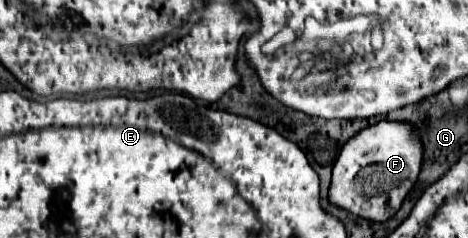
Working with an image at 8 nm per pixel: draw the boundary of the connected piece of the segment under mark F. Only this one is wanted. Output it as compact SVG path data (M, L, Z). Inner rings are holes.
M380 121L370 125L342 147L332 169L330 201L354 215L372 221L386 221L400 209L406 193L416 183L420 161L420 137L408 123ZM356 175L360 175L360 179L356 179Z

